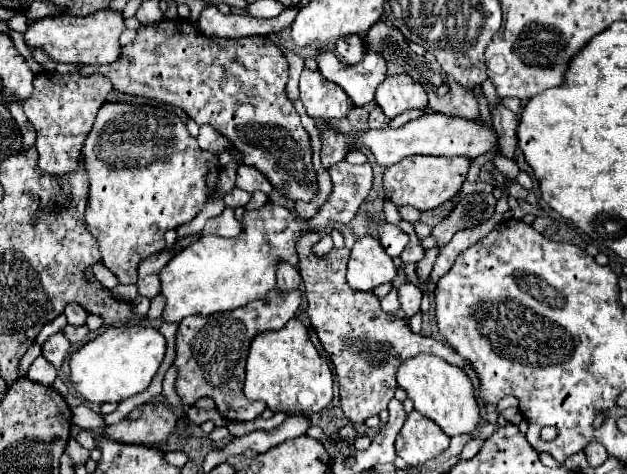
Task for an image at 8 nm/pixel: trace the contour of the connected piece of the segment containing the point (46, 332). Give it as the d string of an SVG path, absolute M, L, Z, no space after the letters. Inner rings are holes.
M60 315L60 317L56 317L54 321L50 321L48 325L44 325L44 329L38 333L38 337L36 337L36 343L44 343L48 337L52 337L52 335L56 335L56 333L60 333L60 331L64 331L64 327L68 325L68 321L66 321L66 315Z

